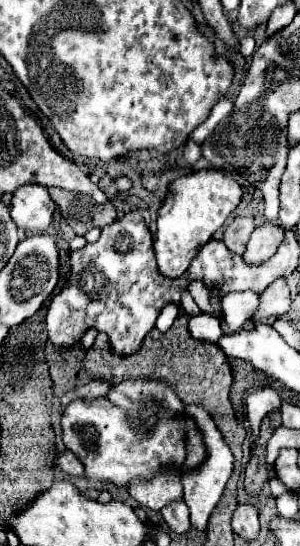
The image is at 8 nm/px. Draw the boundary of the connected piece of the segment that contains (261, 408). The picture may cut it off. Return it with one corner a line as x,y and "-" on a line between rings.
273,386
257,388
257,390
249,392
249,396
245,398
245,408
247,408
245,416
251,426
251,452
253,452
255,442
259,440
259,426
261,426
263,416
273,412
279,404
281,404
281,396

